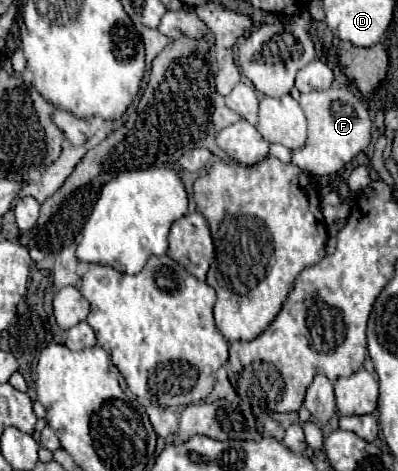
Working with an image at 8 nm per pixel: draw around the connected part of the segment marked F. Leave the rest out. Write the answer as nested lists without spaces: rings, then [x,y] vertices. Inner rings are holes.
[[[330,87],[326,91],[312,91],[312,93],[302,93],[300,95],[300,107],[308,119],[308,137],[304,147],[294,149],[292,151],[292,163],[296,167],[300,167],[304,173],[310,175],[332,175],[338,169],[344,167],[344,163],[348,163],[352,157],[356,157],[360,151],[364,151],[370,143],[370,117],[368,117],[368,109],[364,105],[364,101],[346,87]]]

